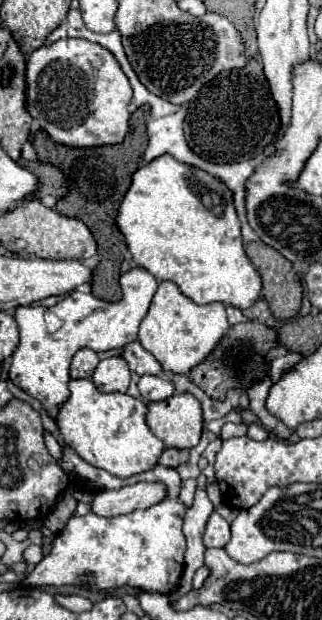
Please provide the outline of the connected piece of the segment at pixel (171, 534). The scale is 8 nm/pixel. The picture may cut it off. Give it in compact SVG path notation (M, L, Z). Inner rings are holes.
M70 446L62 448L62 458L58 460L58 466L68 474L72 484L76 484L78 488L86 488L90 492L116 490L142 480L156 480L166 486L166 498L146 510L134 510L132 514L126 516L114 516L114 518L100 518L94 514L72 516L66 528L56 536L52 552L44 556L44 560L28 572L22 584L64 586L64 584L88 582L98 590L132 586L144 592L172 594L182 578L184 552L186 552L186 536L182 532L182 524L188 506L184 506L178 500L182 488L180 474L174 468L156 466L148 472L122 480L108 474L106 470L90 466Z

